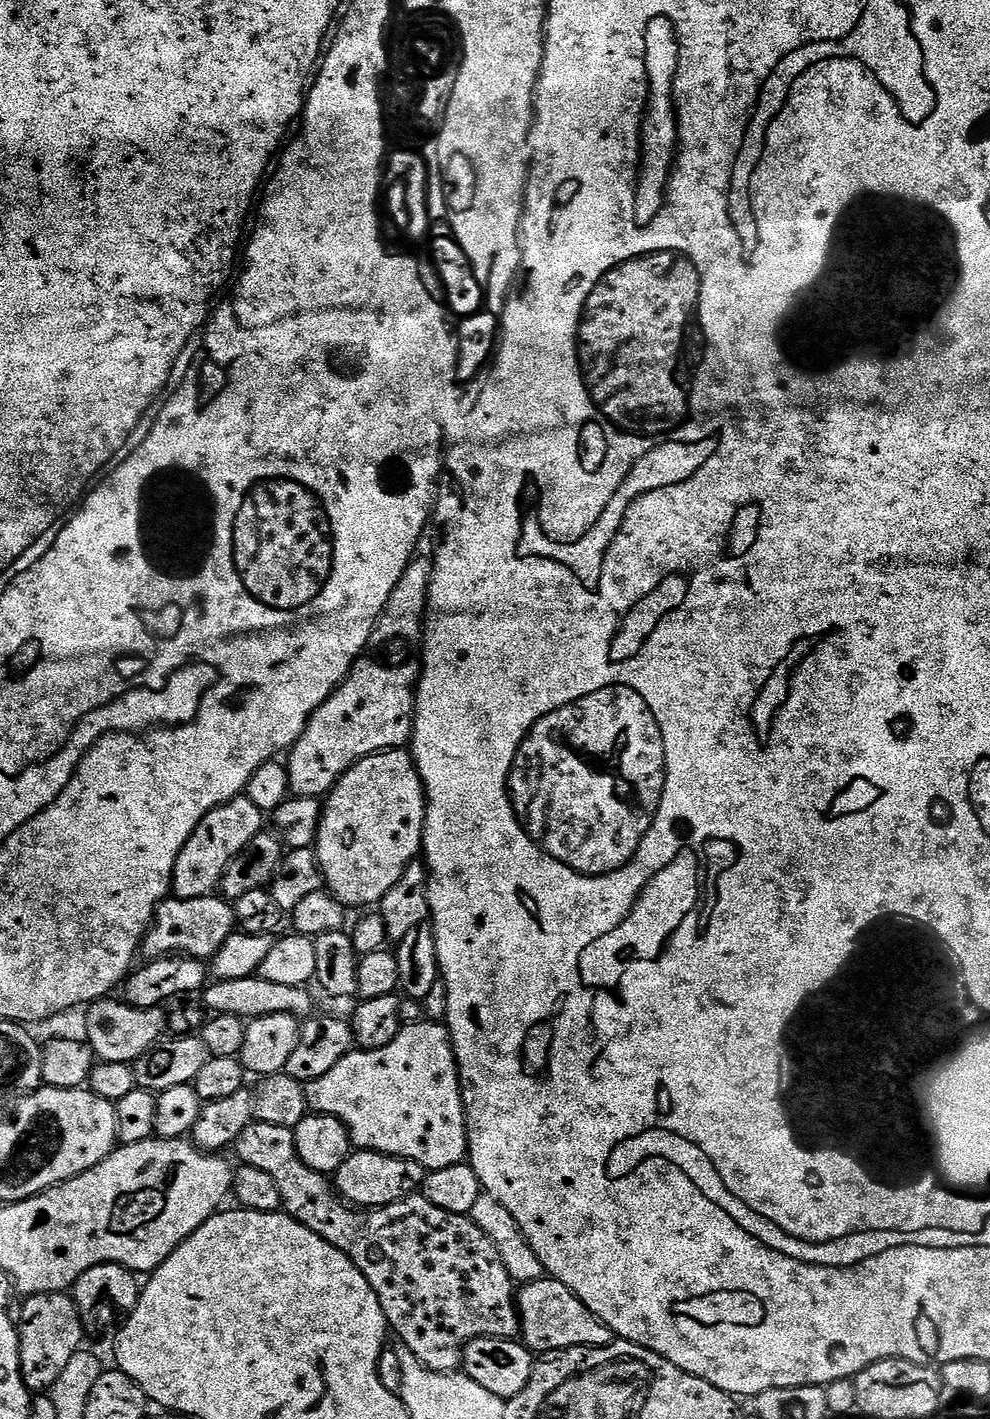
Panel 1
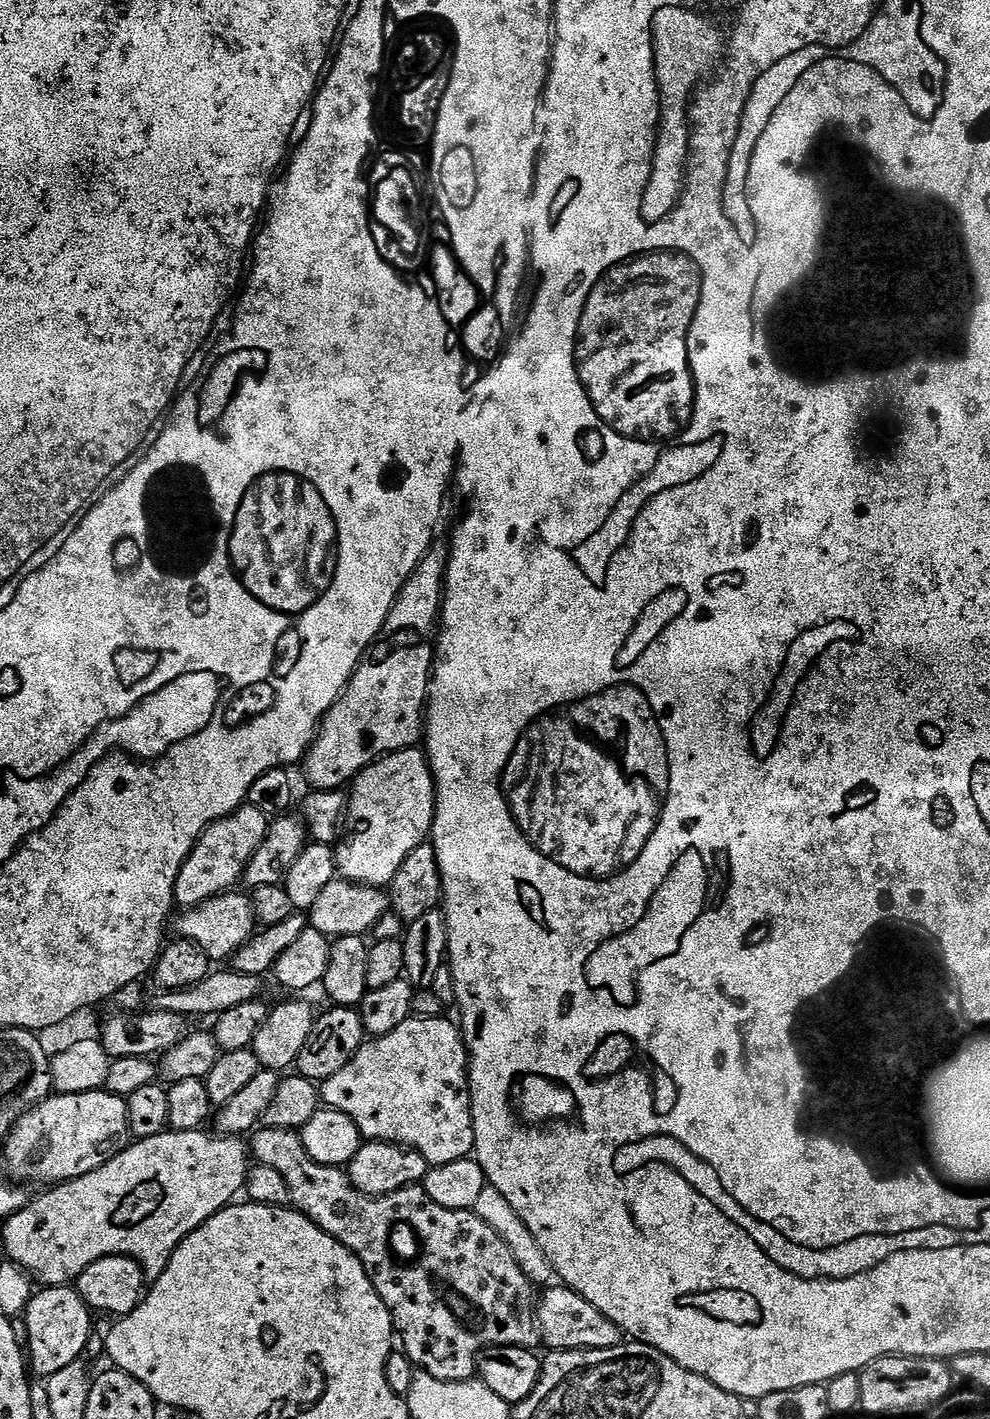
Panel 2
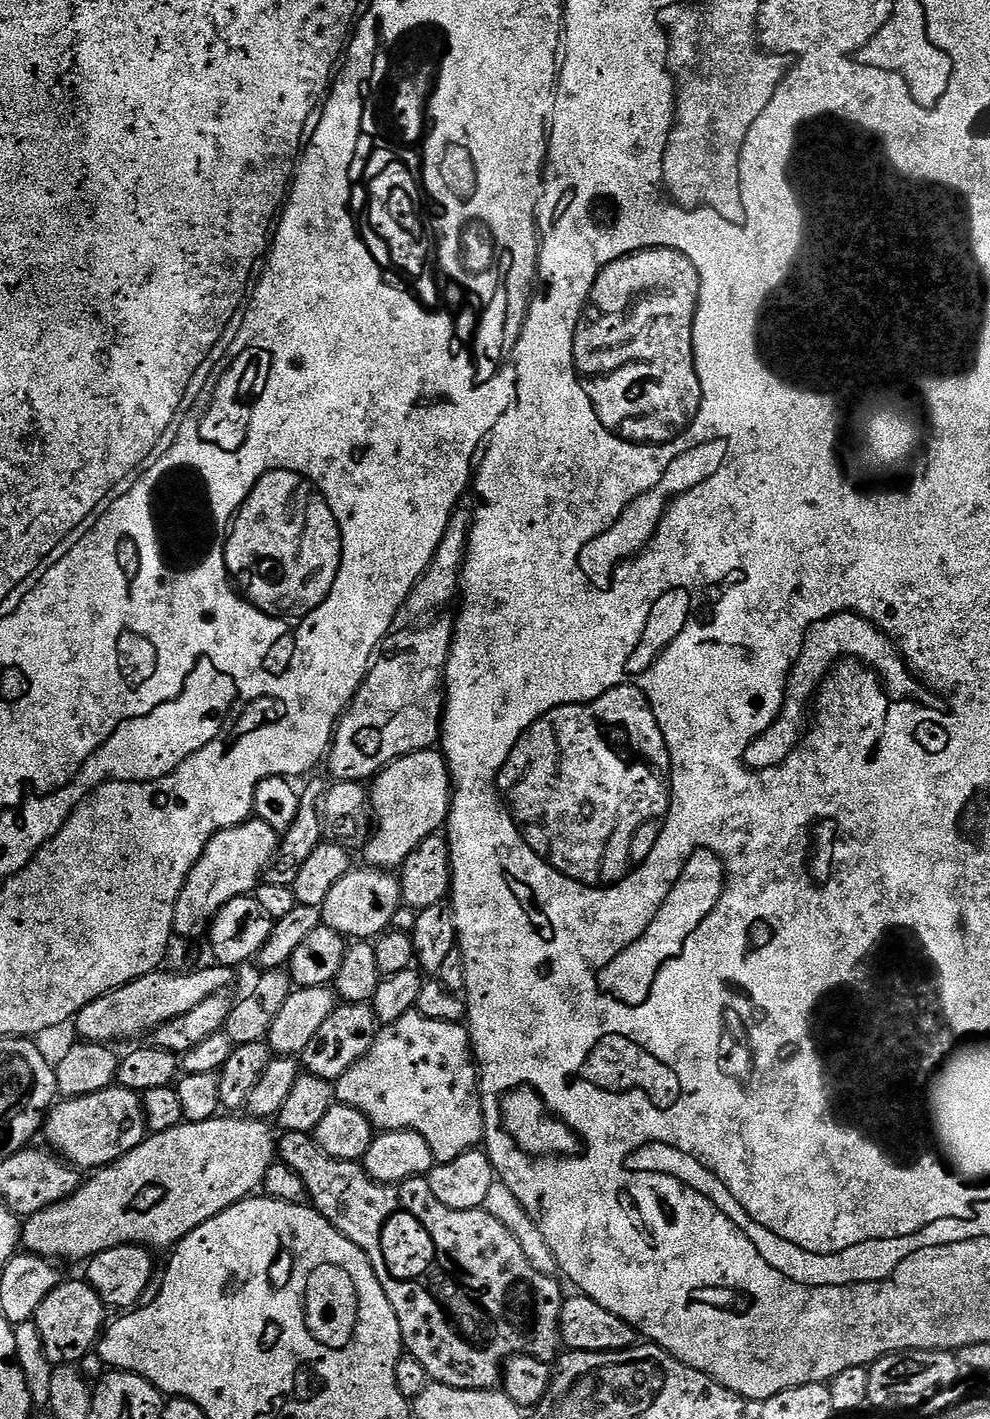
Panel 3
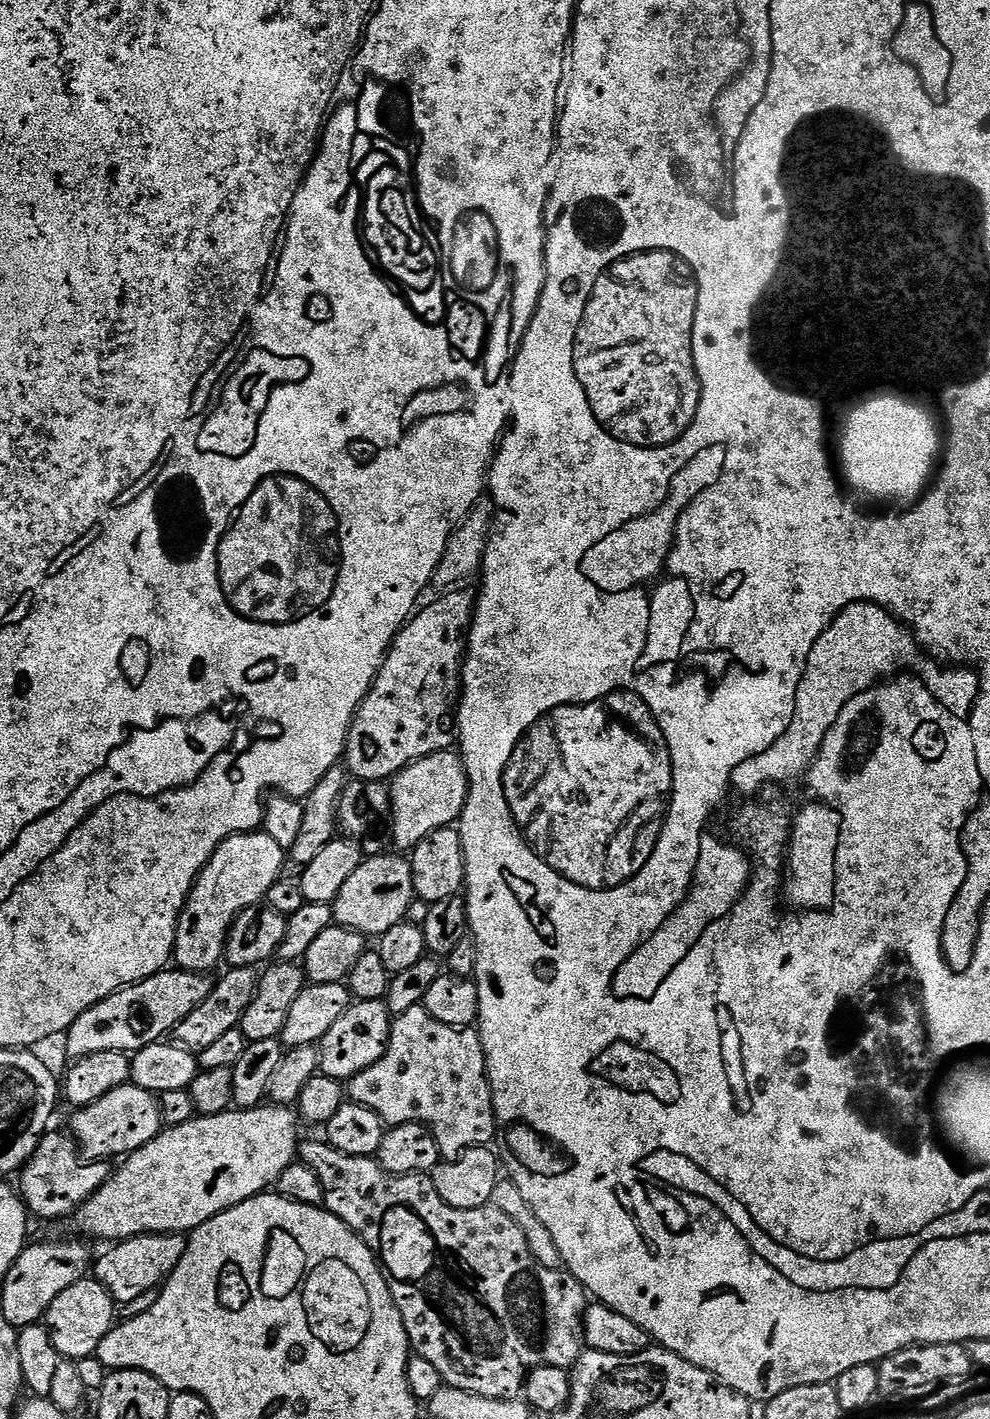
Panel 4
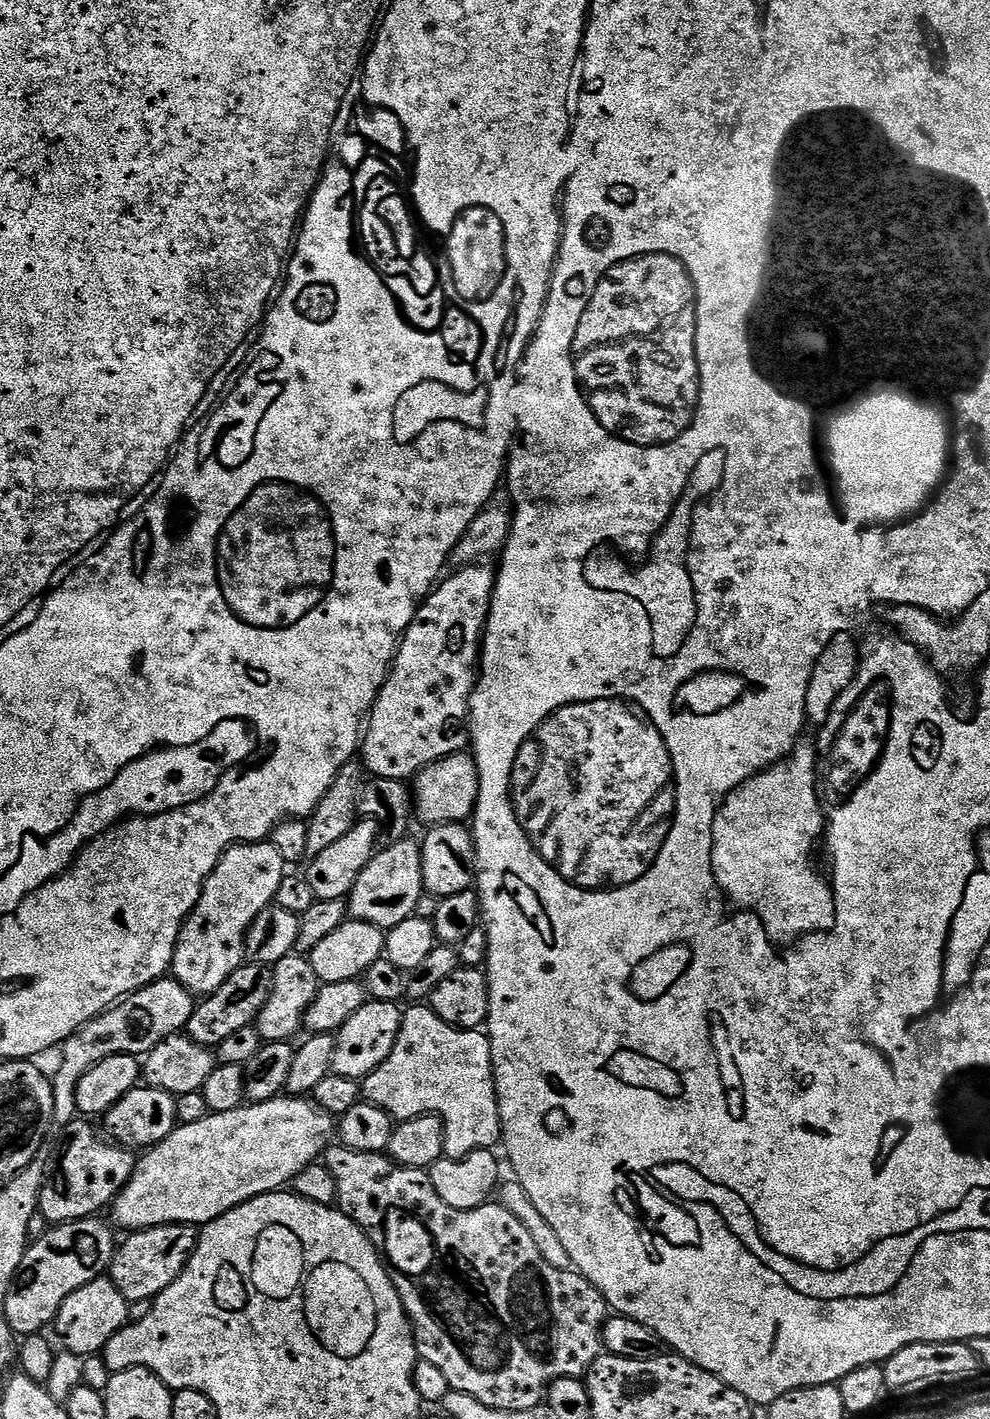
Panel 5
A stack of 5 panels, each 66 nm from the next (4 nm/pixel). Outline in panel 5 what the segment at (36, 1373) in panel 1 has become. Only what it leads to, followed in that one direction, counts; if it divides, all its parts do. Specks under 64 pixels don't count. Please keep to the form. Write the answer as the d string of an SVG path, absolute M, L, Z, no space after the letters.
M107 1275L99 1276L94 1282L82 1286L82 1290L74 1290L66 1302L62 1302L62 1310L58 1310L54 1321L54 1329L64 1339L63 1347L75 1356L85 1358L103 1353L104 1347L129 1323L128 1308L130 1301L114 1286Z

